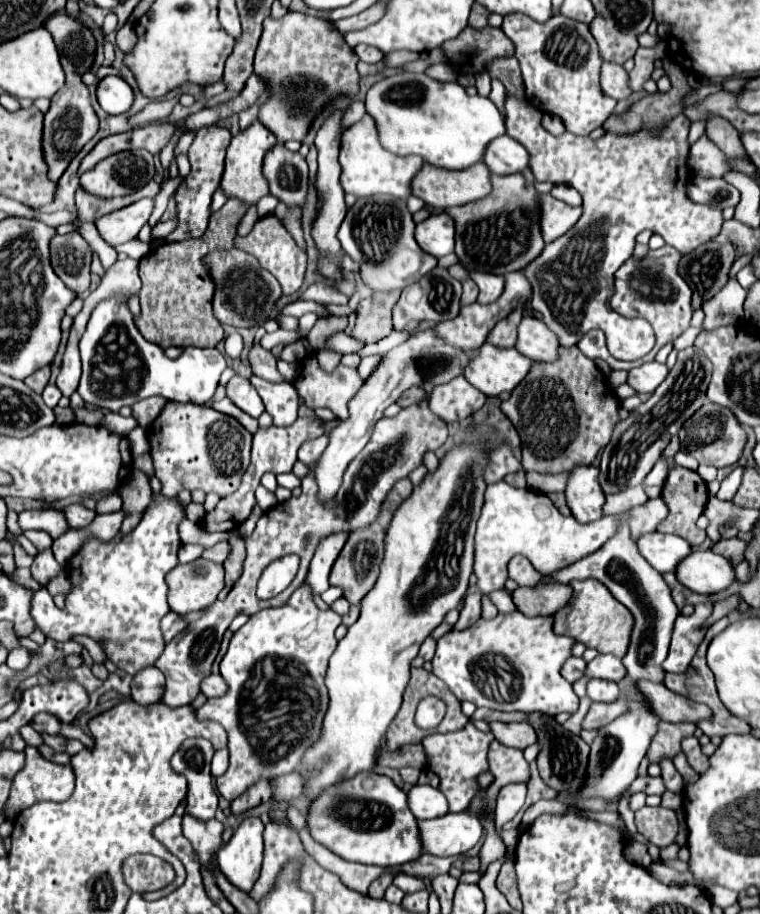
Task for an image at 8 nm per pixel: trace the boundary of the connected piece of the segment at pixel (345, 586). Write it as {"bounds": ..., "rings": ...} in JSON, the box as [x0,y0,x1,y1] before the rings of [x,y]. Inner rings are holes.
{"bounds":[329,479,413,605],"rings":[[[403,479],[401,483],[397,483],[397,487],[393,487],[393,491],[389,491],[389,499],[385,501],[385,507],[381,509],[381,519],[377,519],[377,523],[373,523],[373,527],[367,527],[365,531],[353,531],[353,535],[349,535],[343,551],[339,553],[331,575],[329,575],[329,583],[335,587],[343,589],[343,597],[351,603],[357,605],[363,595],[373,589],[377,577],[379,577],[379,565],[383,561],[383,553],[385,553],[385,535],[387,529],[391,525],[391,519],[395,515],[395,509],[399,509],[399,505],[409,497],[409,493],[413,491],[413,485],[409,479]]]}

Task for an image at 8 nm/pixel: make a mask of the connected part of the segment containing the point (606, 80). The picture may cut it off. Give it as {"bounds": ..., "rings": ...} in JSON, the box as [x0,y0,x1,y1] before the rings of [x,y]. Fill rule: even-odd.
{"bounds":[601,63,633,101],"rings":[[[605,63],[601,67],[601,89],[605,95],[613,97],[615,101],[623,101],[633,95],[629,87],[629,75],[623,67],[617,67],[615,63]]]}

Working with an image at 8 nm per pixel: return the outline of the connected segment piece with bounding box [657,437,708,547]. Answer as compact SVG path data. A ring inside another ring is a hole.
M671 437L671 443L665 449L665 455L669 459L671 469L667 473L667 479L665 479L665 485L663 485L663 491L661 491L661 499L665 499L665 503L669 507L669 515L667 515L665 523L661 523L661 527L657 531L679 535L679 537L687 539L693 547L699 547L705 541L707 535L695 523L697 523L697 519L699 519L699 515L702 513L702 507L704 507L708 498L708 489L705 481L696 471L683 469L683 467L673 463L673 453L677 453L677 451L679 451L679 437Z

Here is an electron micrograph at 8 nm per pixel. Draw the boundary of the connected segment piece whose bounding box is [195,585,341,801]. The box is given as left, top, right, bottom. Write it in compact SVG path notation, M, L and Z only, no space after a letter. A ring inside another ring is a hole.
M303 585L297 589L297 607L287 603L283 607L263 609L251 615L249 621L231 637L229 649L221 661L221 675L225 677L229 691L223 697L207 699L205 705L195 711L197 719L217 721L229 735L229 769L217 777L217 791L227 801L233 801L237 795L241 795L249 785L255 783L255 779L273 779L291 773L297 767L297 759L301 759L305 753L305 747L309 747L309 743L313 743L313 739L317 739L321 733L321 719L329 703L325 689L301 689L297 683L323 683L329 657L337 647L335 629L339 625L341 615L331 609L317 609L309 595L309 587Z

